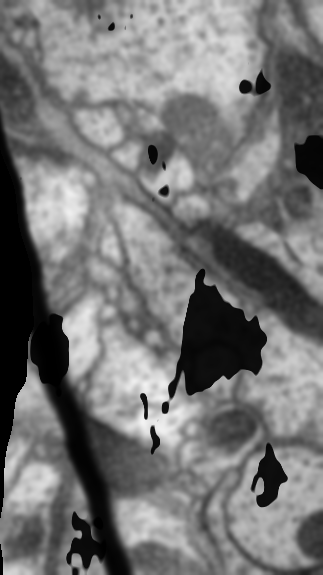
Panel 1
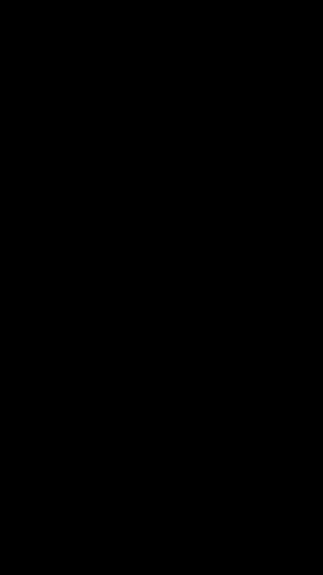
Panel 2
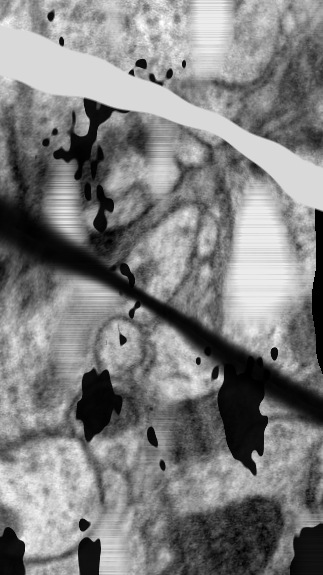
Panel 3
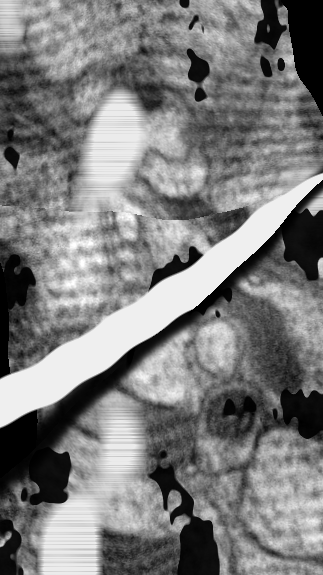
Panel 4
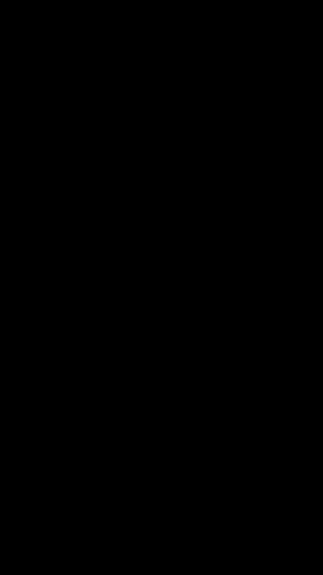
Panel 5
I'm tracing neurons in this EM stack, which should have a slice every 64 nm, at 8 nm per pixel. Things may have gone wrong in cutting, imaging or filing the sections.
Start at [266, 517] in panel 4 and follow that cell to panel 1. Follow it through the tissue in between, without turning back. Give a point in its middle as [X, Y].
[287, 512]

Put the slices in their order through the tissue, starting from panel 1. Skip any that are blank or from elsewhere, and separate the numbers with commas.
1, 3, 4

